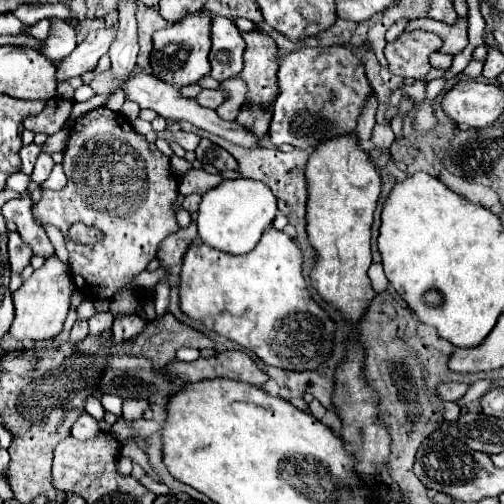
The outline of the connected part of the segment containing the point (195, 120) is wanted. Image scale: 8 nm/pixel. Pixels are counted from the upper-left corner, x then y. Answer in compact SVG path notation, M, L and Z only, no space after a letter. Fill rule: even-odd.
M139 73L139 75L131 77L129 83L123 85L123 89L125 89L127 99L135 101L141 109L153 109L157 115L161 115L165 119L171 119L171 121L179 121L179 123L187 121L187 123L191 123L191 125L195 125L199 129L205 129L205 131L209 131L213 135L219 135L219 137L223 137L227 141L233 141L237 145L243 145L243 147L257 147L257 139L251 137L251 133L247 133L241 125L237 125L237 121L223 121L213 109L205 109L195 99L183 97L181 91L177 91L175 87L151 77L149 73Z

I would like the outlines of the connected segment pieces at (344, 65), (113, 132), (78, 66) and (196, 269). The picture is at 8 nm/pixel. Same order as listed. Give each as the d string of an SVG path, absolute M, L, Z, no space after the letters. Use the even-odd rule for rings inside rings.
M303 47L279 59L279 97L273 103L269 139L275 147L289 143L297 149L313 151L319 143L349 135L365 109L373 87L363 63L345 47Z
M105 107L91 109L89 113L81 115L73 129L67 143L67 151L63 153L63 171L67 175L67 187L63 191L43 191L43 197L33 205L35 221L45 221L55 225L65 236L65 245L69 251L69 263L75 287L87 299L113 299L119 291L135 291L143 295L147 287L135 283L135 277L147 269L151 259L157 257L159 243L169 237L171 233L179 231L173 203L177 199L177 179L171 173L169 157L165 157L155 145L149 145L143 135L135 133L129 119L121 113L115 113ZM73 223L85 223L97 227L105 233L105 239L95 245L75 245L68 237L68 230Z
M117 25L109 27L109 29L91 31L87 35L87 39L83 43L79 43L77 49L59 63L57 83L95 71L97 61L109 51L111 41L115 39L115 29L117 29Z
M273 227L263 233L259 243L247 255L229 255L209 245L203 245L201 241L195 241L183 257L179 285L181 309L189 317L203 321L213 331L253 351L267 365L281 367L287 371L315 371L333 353L333 333L337 325L311 297L301 267L303 251L285 231L277 231Z

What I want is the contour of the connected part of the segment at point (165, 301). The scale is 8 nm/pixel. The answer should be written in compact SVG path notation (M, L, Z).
M163 279L161 283L155 285L155 311L157 311L157 319L161 319L167 313L170 301L170 287L168 281Z

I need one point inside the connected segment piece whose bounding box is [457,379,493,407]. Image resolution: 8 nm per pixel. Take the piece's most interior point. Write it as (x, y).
(478, 389)

